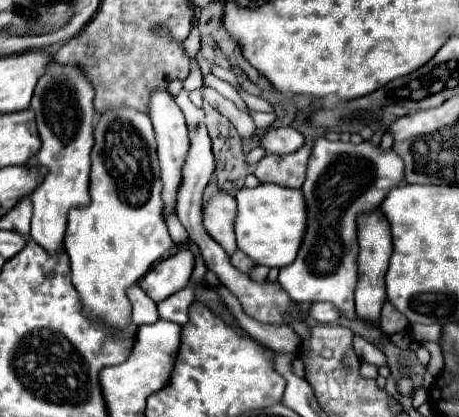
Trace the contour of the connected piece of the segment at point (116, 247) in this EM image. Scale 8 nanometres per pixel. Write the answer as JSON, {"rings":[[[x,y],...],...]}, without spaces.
{"rings":[[[118,106],[100,116],[94,130],[96,144],[92,148],[92,172],[90,172],[90,204],[84,208],[74,208],[68,214],[68,228],[64,236],[64,246],[72,264],[72,284],[82,296],[82,304],[88,314],[98,316],[108,326],[124,330],[132,326],[130,302],[126,298],[126,288],[134,286],[154,262],[158,262],[172,246],[172,238],[166,228],[162,214],[162,180],[156,156],[156,136],[148,114],[130,110],[128,106]]]}

